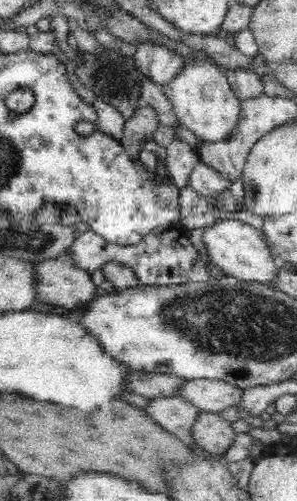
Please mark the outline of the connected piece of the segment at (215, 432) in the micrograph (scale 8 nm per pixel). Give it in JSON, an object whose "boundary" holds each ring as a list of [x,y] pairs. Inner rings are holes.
{"boundary":[[[202,411],[193,424],[192,438],[199,448],[210,453],[224,454],[235,442],[237,432],[233,423],[221,417],[220,413]]]}

